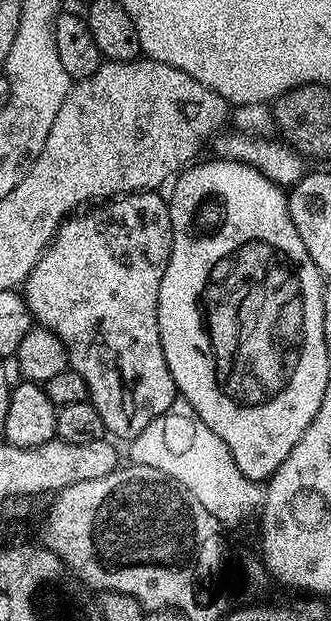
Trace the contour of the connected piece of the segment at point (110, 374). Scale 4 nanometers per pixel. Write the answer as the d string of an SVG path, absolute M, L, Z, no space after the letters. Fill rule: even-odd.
M140 192L137 194L128 194L112 201L108 210L103 210L100 214L93 214L89 218L74 217L66 221L60 227L55 241L48 247L41 260L35 265L35 268L25 283L25 297L27 307L31 310L31 317L40 326L51 330L65 344L67 349L67 360L70 369L75 370L85 380L89 401L95 405L97 412L101 412L101 420L105 420L105 428L108 435L116 439L124 438L130 440L135 438L157 416L166 414L177 402L177 391L175 381L165 364L165 352L161 348L161 336L159 335L159 321L157 320L157 308L159 307L159 293L161 292L161 280L165 276L165 268L169 264L169 256L173 248L173 228L171 227L171 208L166 197L162 198L159 192Z

